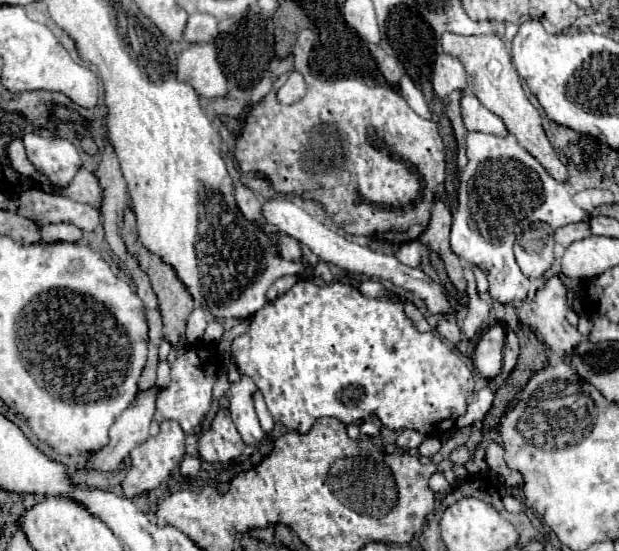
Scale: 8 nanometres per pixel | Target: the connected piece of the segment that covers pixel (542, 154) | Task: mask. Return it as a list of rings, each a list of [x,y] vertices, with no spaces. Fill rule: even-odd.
[[[447,32],[447,34],[443,34],[441,44],[443,44],[443,50],[447,54],[457,56],[461,60],[461,64],[467,70],[467,78],[469,78],[469,84],[473,88],[473,94],[481,100],[481,104],[485,108],[489,108],[491,112],[495,112],[505,122],[507,130],[517,138],[517,142],[531,156],[535,156],[541,162],[541,166],[555,180],[565,182],[567,180],[565,166],[561,164],[561,160],[557,160],[557,154],[553,152],[553,148],[551,148],[551,144],[545,136],[539,110],[527,100],[527,96],[523,92],[519,74],[511,64],[511,58],[509,58],[509,52],[507,52],[503,40],[497,38],[495,34],[489,34],[489,36],[459,36],[459,34]]]

